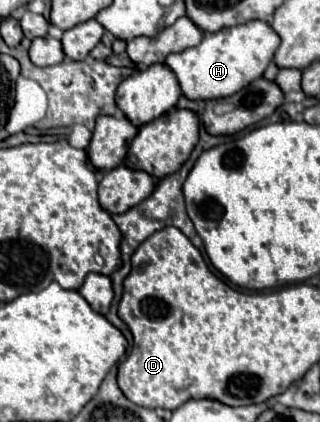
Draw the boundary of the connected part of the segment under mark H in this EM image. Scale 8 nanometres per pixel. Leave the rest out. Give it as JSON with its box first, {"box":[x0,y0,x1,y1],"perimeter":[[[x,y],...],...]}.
{"box":[165,21,279,101],"perimeter":[[[263,21],[223,27],[219,33],[207,33],[205,39],[183,53],[169,55],[165,65],[175,73],[181,91],[187,99],[209,101],[229,97],[263,75],[279,47],[279,35]]]}

